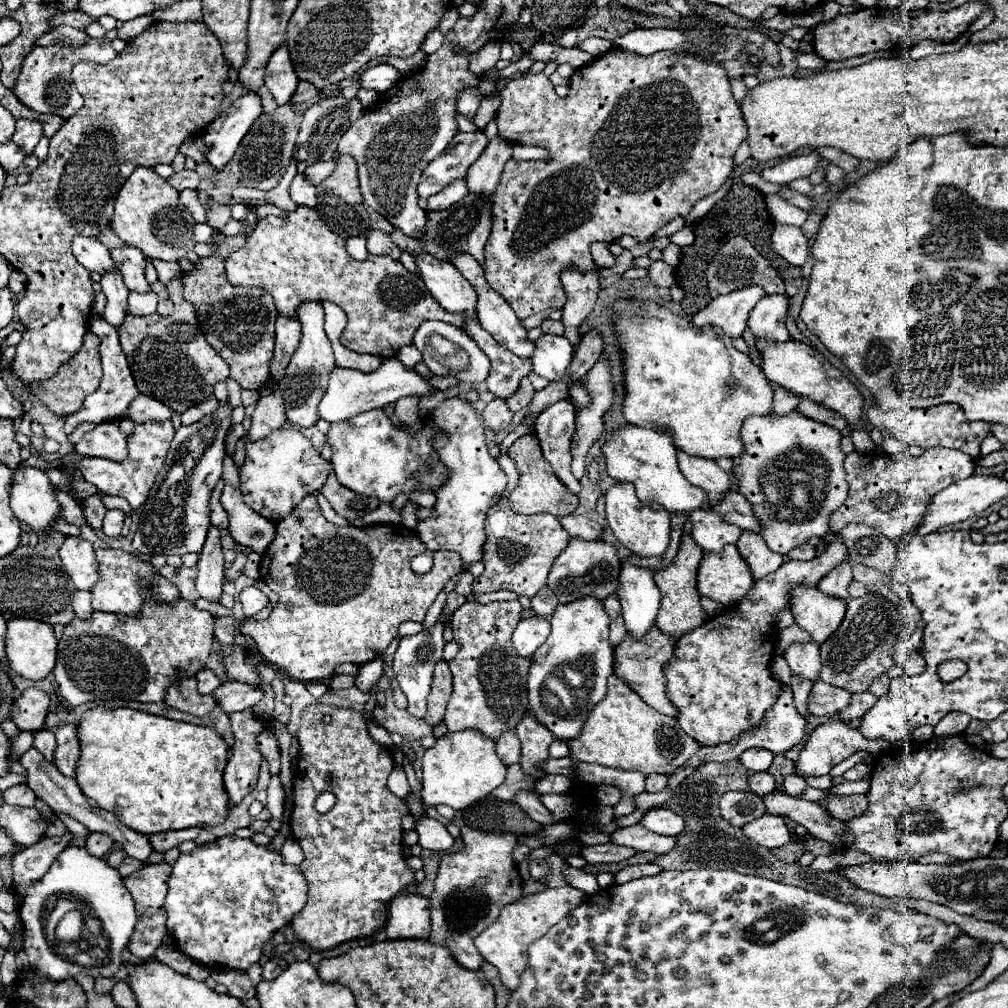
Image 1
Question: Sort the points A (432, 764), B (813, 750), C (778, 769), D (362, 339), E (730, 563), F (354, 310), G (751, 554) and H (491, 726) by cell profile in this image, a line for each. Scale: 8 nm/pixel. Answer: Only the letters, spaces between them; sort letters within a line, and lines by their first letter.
A
B
C
D F
E
G
H

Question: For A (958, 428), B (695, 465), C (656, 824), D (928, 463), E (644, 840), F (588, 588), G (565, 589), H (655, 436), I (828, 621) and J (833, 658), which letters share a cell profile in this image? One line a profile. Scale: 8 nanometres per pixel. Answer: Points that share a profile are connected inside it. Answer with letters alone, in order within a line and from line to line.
A
B
C
D
E
F G
H
I
J

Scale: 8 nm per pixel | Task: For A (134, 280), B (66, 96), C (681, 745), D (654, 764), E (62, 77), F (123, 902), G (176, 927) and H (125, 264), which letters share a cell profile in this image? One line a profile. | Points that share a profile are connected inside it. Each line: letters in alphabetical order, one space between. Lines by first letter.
A H
B E
C D
F
G

